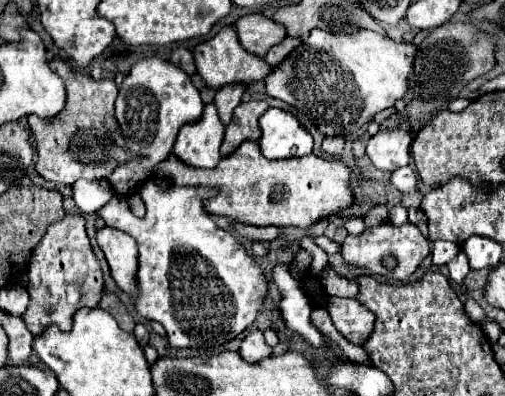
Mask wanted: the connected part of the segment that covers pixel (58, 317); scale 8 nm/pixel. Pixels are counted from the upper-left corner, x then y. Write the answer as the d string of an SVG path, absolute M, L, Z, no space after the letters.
M66 214L60 222L50 226L46 236L36 246L28 276L30 276L28 282L30 304L22 318L32 334L40 334L48 324L58 324L62 330L70 330L72 314L78 308L98 306L104 280L98 258L92 252L84 228L84 218L80 214Z

